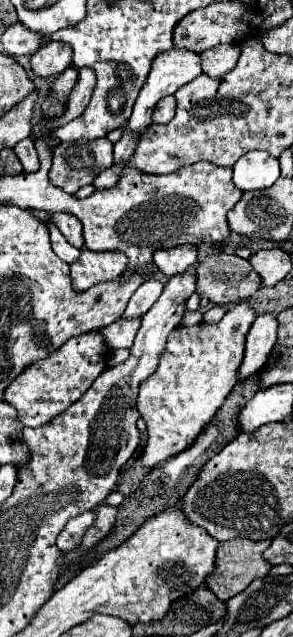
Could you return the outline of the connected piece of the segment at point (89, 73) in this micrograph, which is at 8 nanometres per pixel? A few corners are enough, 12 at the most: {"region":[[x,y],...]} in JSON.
{"region":[[80,68],[66,112],[49,122],[53,130],[78,118],[88,106],[96,86],[92,68]]}

